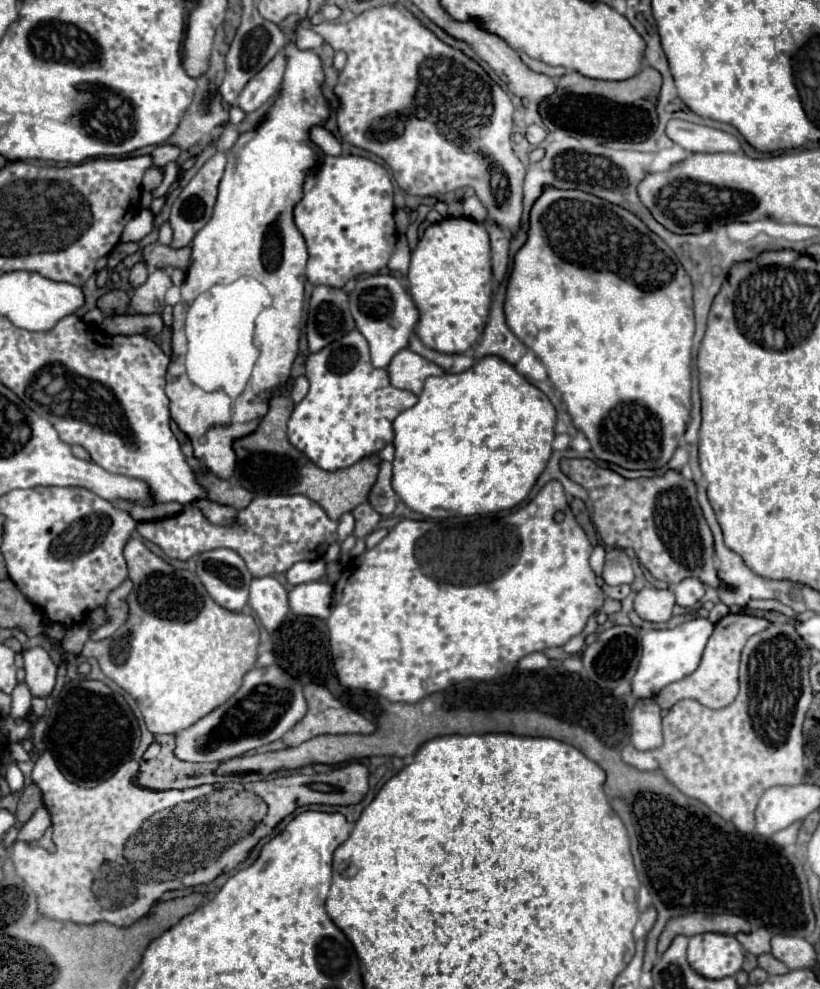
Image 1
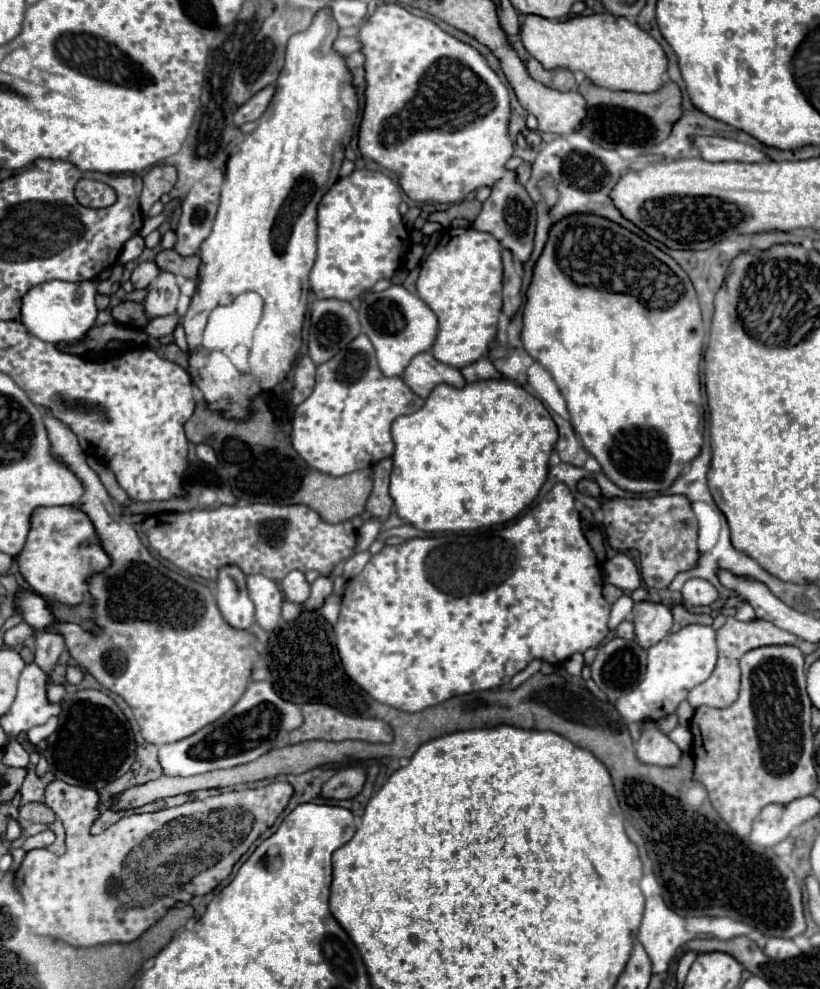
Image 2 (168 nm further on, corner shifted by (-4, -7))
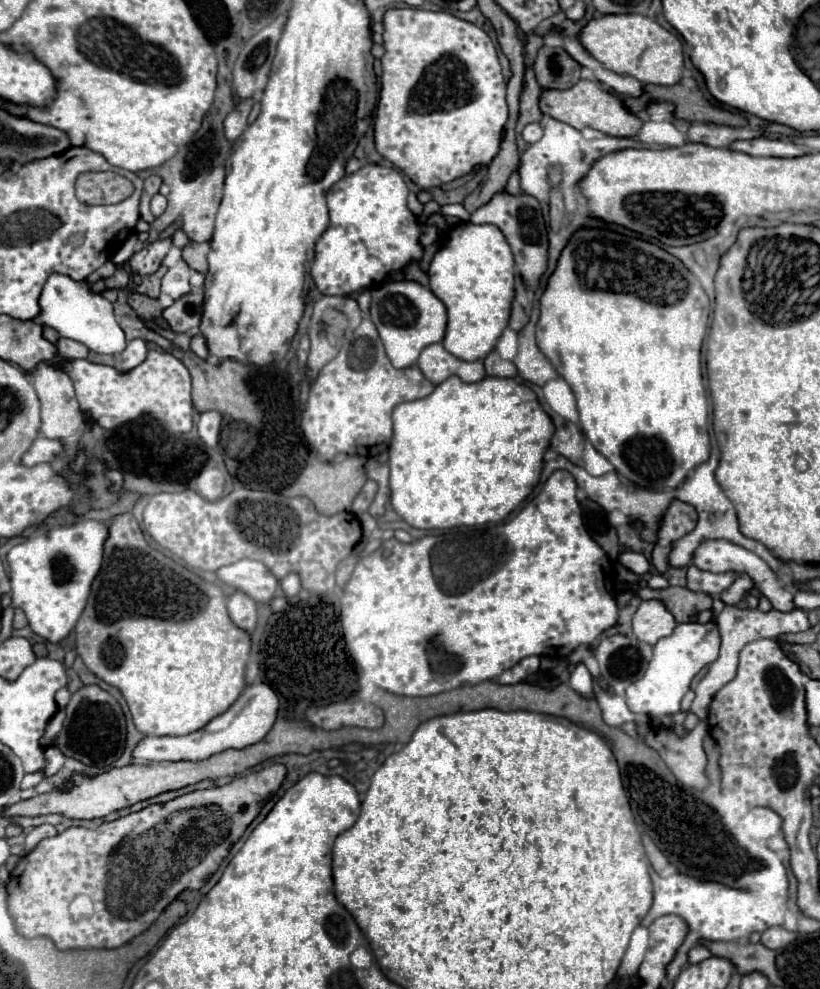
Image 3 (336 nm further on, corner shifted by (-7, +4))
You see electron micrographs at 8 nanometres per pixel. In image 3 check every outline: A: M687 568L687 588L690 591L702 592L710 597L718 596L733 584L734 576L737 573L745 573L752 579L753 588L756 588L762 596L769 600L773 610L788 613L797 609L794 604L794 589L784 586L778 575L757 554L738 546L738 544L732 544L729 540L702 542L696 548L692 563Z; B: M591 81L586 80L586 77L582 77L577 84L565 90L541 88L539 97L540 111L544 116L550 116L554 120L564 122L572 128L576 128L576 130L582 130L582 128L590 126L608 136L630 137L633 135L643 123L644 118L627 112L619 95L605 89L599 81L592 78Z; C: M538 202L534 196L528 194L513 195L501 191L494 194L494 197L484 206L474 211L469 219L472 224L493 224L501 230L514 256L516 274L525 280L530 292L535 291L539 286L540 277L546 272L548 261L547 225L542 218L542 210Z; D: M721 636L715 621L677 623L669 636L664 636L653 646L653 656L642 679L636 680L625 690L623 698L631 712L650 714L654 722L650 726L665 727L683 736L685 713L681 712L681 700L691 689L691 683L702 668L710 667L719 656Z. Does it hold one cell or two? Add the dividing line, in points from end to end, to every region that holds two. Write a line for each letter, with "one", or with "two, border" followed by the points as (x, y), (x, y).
A: two, border (691, 563), (708, 571), (727, 571), (734, 575)
B: one
C: one
D: one

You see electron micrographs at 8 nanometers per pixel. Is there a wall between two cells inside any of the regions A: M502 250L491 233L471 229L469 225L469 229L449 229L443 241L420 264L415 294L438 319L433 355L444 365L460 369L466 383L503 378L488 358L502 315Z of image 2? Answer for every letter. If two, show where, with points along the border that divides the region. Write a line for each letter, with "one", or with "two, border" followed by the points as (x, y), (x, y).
A: two, border (487, 356), (481, 356), (460, 369)

